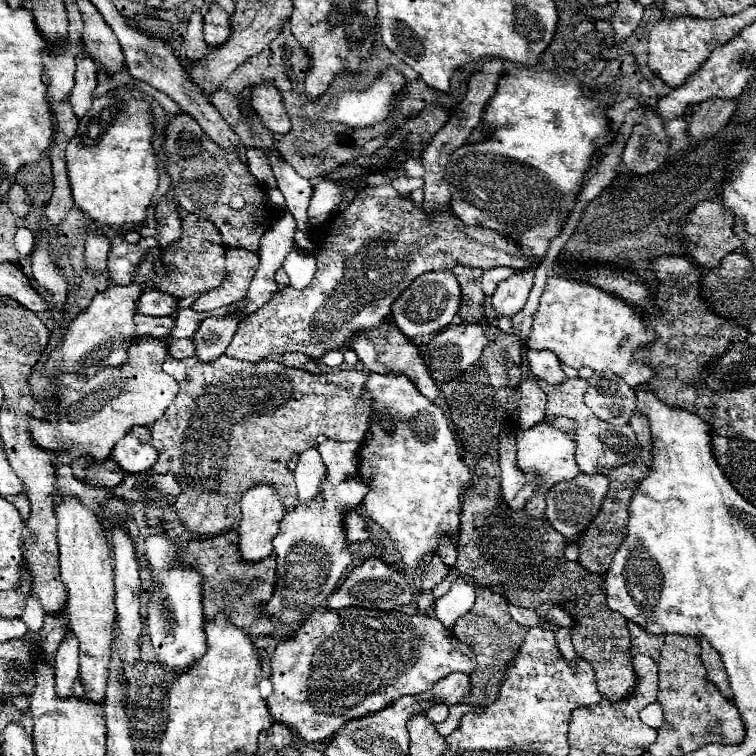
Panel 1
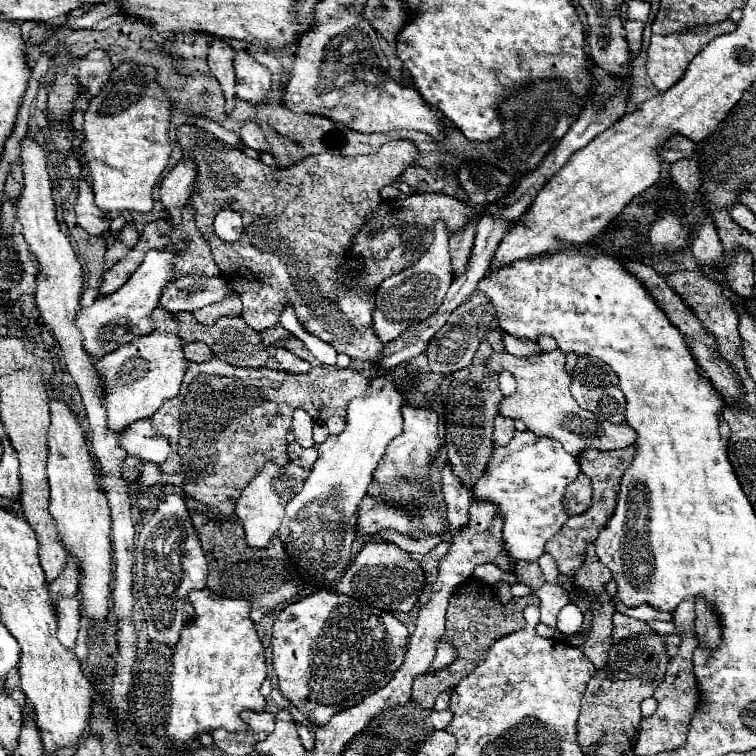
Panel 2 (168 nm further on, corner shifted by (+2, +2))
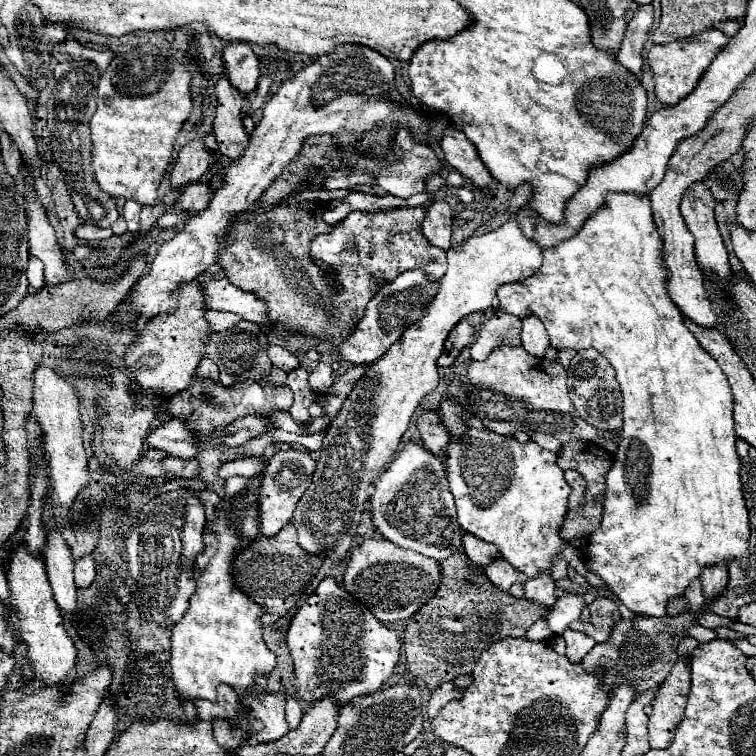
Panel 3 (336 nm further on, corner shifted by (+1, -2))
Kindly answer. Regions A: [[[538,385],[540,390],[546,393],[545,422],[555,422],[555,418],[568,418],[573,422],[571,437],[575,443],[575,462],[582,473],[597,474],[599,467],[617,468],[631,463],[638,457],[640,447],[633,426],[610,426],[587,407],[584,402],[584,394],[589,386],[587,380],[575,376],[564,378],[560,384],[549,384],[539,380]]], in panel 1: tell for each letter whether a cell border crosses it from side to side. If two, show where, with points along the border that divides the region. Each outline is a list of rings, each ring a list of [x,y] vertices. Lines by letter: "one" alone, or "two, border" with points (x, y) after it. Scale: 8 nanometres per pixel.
A: one

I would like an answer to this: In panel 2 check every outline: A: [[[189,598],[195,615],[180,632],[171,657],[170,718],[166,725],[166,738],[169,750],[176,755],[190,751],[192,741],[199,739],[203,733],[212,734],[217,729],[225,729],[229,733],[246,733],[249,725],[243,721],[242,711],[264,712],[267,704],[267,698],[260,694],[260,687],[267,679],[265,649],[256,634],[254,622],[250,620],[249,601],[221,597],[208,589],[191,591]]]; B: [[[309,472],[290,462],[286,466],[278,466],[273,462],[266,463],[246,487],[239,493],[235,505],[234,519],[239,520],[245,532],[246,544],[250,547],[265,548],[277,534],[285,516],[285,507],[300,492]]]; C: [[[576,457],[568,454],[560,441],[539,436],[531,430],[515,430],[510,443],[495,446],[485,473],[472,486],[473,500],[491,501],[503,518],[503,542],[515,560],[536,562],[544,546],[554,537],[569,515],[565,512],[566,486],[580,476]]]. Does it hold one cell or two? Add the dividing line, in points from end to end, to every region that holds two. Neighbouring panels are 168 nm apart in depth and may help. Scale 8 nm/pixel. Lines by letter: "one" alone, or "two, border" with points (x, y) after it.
A: one
B: one
C: one

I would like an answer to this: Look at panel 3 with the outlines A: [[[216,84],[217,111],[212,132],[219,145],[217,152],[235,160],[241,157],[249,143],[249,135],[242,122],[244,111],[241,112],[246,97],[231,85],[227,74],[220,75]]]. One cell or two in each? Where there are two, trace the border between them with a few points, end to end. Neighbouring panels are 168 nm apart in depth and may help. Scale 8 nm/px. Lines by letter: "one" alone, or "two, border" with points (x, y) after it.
A: one

